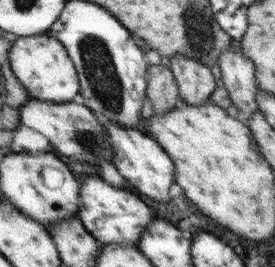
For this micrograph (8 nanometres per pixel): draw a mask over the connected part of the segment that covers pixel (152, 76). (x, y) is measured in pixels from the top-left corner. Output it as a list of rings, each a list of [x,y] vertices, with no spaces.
[[[163,64],[150,66],[147,70],[146,95],[152,103],[153,114],[162,114],[180,101],[177,82],[169,67]]]

